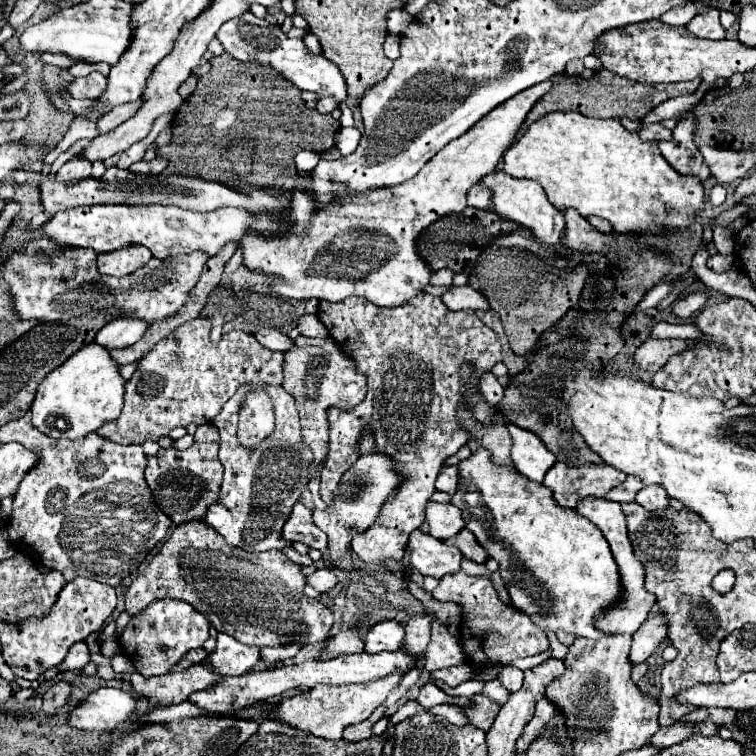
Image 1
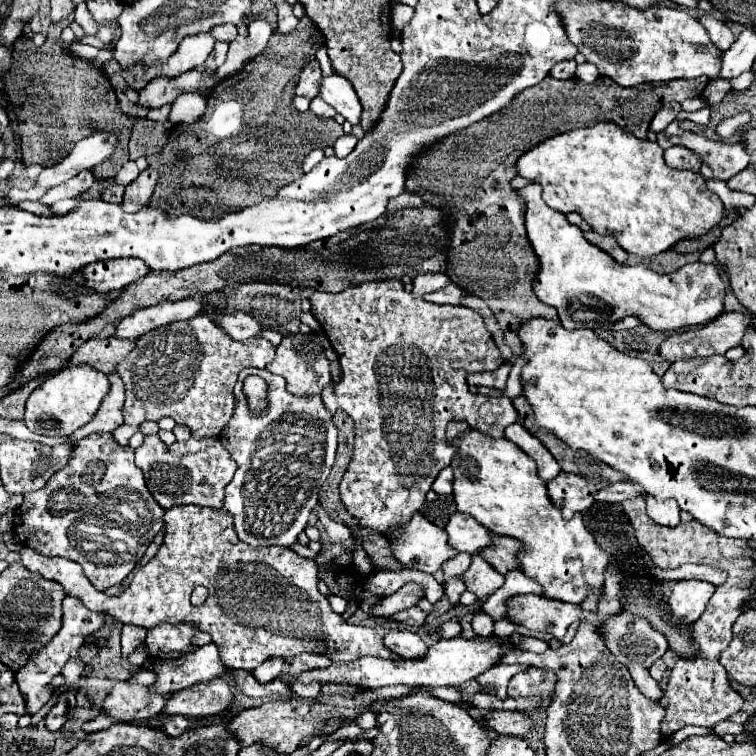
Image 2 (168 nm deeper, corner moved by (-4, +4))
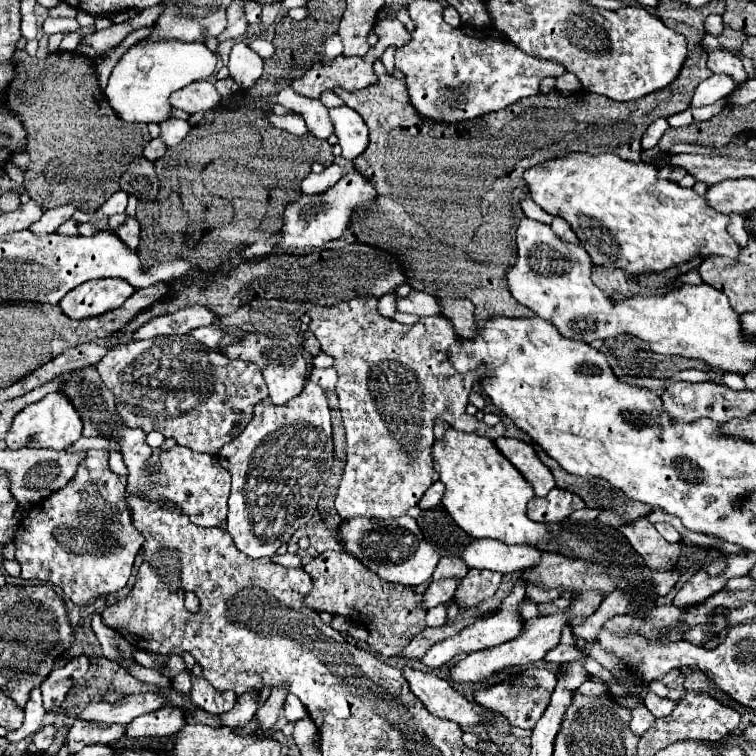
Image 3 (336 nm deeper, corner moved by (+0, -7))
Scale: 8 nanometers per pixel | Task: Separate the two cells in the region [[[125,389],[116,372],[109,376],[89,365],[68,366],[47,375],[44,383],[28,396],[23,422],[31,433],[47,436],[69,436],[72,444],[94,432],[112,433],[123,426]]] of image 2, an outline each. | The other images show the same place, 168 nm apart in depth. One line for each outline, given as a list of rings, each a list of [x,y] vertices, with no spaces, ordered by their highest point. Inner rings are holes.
[[[89,365],[68,366],[47,375],[44,383],[28,396],[23,422],[31,433],[47,436],[72,436],[75,431],[92,421],[102,400],[110,389],[108,376]]]
[[[116,372],[108,376],[110,389],[106,397],[102,400],[102,404],[98,408],[98,412],[92,418],[92,421],[86,423],[69,436],[72,444],[84,439],[84,437],[94,432],[112,433],[118,427],[123,426],[124,419],[122,414],[123,401],[125,400],[125,389],[122,379],[117,376]]]

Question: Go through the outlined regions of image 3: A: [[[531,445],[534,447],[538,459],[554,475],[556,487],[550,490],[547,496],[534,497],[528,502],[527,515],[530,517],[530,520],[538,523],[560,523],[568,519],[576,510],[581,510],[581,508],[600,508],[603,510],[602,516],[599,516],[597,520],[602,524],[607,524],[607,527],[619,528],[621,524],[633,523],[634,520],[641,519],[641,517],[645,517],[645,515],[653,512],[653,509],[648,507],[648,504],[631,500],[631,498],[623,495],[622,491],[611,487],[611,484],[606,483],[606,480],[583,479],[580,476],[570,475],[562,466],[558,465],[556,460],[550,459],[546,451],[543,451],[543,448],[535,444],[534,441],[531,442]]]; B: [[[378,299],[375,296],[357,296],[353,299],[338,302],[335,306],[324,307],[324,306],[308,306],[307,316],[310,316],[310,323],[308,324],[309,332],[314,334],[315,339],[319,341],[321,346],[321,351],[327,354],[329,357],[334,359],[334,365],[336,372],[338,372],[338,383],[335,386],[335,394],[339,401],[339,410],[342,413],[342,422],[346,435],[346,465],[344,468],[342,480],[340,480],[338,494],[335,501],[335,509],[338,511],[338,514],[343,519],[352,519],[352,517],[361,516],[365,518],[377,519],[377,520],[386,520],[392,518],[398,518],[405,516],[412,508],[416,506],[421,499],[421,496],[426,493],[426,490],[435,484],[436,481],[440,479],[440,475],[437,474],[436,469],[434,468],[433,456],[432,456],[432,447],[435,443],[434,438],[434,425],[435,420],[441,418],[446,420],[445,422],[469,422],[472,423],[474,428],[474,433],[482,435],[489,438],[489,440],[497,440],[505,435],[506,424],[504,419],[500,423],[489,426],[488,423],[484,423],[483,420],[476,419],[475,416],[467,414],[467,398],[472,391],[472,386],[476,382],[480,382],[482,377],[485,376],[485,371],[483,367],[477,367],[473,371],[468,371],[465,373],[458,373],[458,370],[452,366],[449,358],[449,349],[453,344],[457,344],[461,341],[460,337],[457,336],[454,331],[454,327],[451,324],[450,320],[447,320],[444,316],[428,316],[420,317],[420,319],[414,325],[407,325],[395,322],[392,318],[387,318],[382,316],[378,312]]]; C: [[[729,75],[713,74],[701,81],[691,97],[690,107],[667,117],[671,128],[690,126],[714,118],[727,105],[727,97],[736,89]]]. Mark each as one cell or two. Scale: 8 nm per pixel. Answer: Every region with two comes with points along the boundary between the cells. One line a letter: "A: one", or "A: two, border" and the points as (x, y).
A: two, border (556, 487), (572, 491), (587, 507)
B: one
C: two, border (726, 99), (722, 98), (705, 106), (690, 107)

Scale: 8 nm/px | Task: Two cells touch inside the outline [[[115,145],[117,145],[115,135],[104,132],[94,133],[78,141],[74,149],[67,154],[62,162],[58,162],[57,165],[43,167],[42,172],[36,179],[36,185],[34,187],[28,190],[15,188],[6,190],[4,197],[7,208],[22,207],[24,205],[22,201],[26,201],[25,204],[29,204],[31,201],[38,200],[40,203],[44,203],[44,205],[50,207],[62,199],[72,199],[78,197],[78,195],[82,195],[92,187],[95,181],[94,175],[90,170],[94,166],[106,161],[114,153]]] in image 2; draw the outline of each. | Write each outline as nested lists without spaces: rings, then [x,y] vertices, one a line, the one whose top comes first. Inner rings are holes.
[[[97,132],[85,139],[82,139],[76,143],[74,149],[67,154],[66,158],[62,162],[58,162],[57,165],[43,167],[42,172],[36,179],[36,185],[28,190],[21,190],[15,188],[9,188],[5,191],[4,197],[7,208],[19,208],[22,207],[22,201],[26,201],[25,204],[29,204],[31,201],[38,201],[46,192],[49,192],[52,188],[57,188],[58,185],[66,183],[77,176],[82,171],[91,170],[94,166],[100,165],[103,161],[106,161],[112,153],[114,153],[117,140],[115,135],[104,132]]]
[[[90,170],[82,171],[77,176],[66,181],[66,183],[60,184],[57,188],[52,188],[49,192],[46,192],[39,201],[50,207],[62,199],[66,200],[78,197],[78,195],[82,195],[84,192],[88,191],[94,181],[94,175]]]

